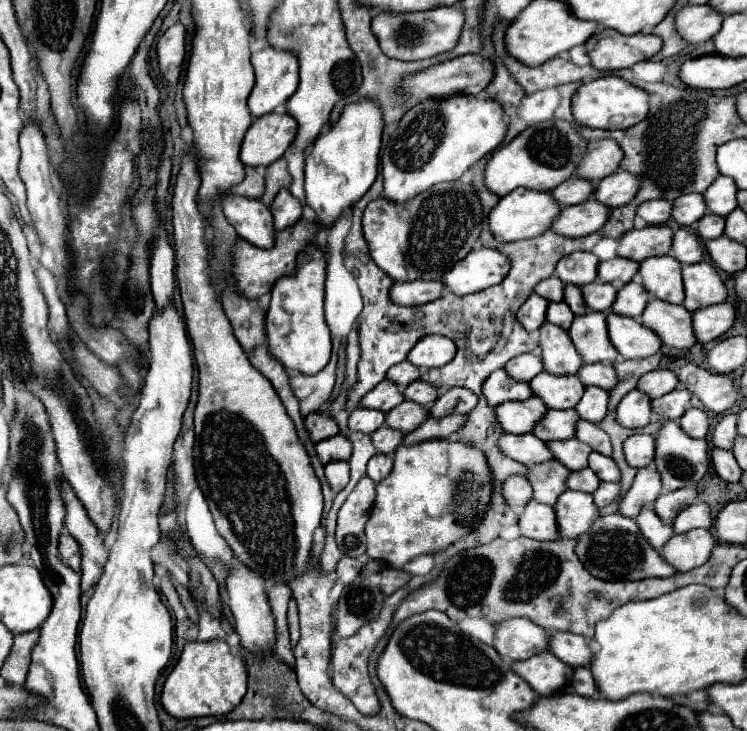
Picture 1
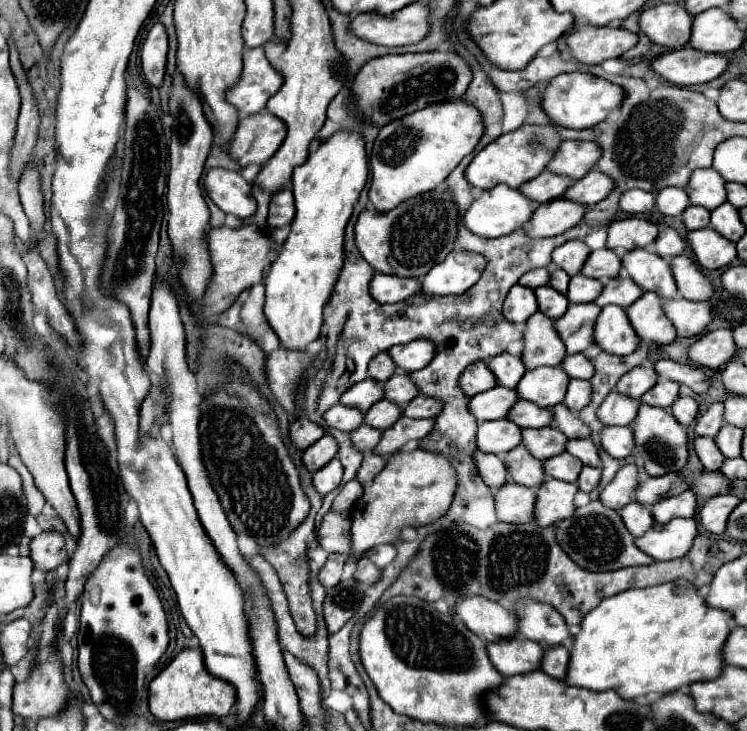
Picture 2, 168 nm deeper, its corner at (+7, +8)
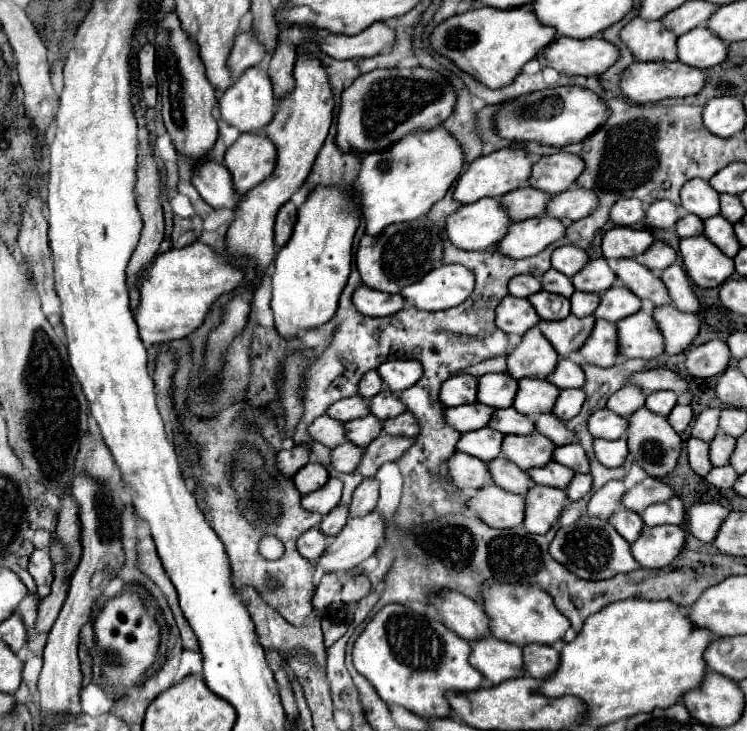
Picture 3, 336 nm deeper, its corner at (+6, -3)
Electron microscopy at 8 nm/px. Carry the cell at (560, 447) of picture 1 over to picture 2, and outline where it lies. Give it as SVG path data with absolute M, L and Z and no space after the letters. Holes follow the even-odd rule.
M554 427L522 429L522 445L540 461L566 451L566 441L568 437Z

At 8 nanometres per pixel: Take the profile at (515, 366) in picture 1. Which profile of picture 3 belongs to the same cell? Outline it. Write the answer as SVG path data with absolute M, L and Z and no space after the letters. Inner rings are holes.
M485 374L479 378L477 400L483 404L491 404L497 408L509 408L517 394L517 380L505 374Z

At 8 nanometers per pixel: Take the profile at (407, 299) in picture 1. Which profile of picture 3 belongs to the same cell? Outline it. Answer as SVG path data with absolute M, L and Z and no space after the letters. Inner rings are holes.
M359 286L353 292L353 304L363 316L391 316L405 308L405 298L401 294L385 294L369 286Z

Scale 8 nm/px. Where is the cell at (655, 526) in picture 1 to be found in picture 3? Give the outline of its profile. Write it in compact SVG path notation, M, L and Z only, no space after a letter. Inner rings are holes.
M619 508L613 516L611 516L613 526L617 528L617 532L621 532L621 536L633 544L633 540L637 540L637 536L643 532L645 522L641 520L641 516L637 512L631 512L627 508Z

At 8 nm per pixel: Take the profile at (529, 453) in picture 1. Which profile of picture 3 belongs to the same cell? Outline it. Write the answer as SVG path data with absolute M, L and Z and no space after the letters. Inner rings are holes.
M487 426L487 428L481 428L477 432L463 434L461 440L457 442L457 448L459 448L459 452L471 454L471 456L475 456L483 462L491 462L497 456L501 456L503 438L505 438L505 434L501 434L497 430L491 430Z

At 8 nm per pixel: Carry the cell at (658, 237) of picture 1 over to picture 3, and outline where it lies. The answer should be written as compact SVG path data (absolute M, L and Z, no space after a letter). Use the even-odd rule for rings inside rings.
M611 228L609 232L605 232L603 236L603 256L609 258L635 258L639 254L643 254L651 244L655 242L655 238L651 236L649 230L635 230L635 228Z

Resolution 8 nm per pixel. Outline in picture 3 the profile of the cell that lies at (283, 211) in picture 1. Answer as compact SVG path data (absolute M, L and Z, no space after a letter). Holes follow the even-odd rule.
M293 202L283 204L283 208L279 208L277 212L277 220L275 220L275 242L279 246L285 246L287 240L293 234L293 226L297 222L297 208Z

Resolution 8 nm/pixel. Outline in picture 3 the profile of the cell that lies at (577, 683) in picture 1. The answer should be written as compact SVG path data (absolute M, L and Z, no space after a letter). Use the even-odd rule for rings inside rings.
M527 644L523 648L523 654L525 654L525 670L537 680L551 678L559 668L559 652L553 646Z

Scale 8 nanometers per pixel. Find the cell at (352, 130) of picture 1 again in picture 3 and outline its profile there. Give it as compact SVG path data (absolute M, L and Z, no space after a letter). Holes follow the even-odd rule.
M315 186L299 208L295 232L275 256L271 310L281 338L289 340L305 330L329 322L351 268L351 244L359 226L357 198L341 186Z

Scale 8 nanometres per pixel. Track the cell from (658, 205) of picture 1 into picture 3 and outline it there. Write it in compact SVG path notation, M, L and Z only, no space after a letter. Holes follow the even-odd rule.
M637 198L619 200L611 208L611 220L617 226L637 226L639 222L643 222L643 218L645 218L645 206Z

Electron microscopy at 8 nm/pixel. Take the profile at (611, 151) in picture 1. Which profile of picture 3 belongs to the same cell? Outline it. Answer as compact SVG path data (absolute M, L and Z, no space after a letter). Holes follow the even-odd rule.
M557 152L551 156L543 156L533 168L529 186L545 190L547 194L559 194L569 190L583 170L585 162L577 154Z

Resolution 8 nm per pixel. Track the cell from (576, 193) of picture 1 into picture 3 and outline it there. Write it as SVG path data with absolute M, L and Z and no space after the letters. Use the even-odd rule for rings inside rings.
M517 188L517 192L509 192L509 196L501 198L501 206L509 212L513 220L527 220L533 216L543 216L549 204L551 194L537 188Z

